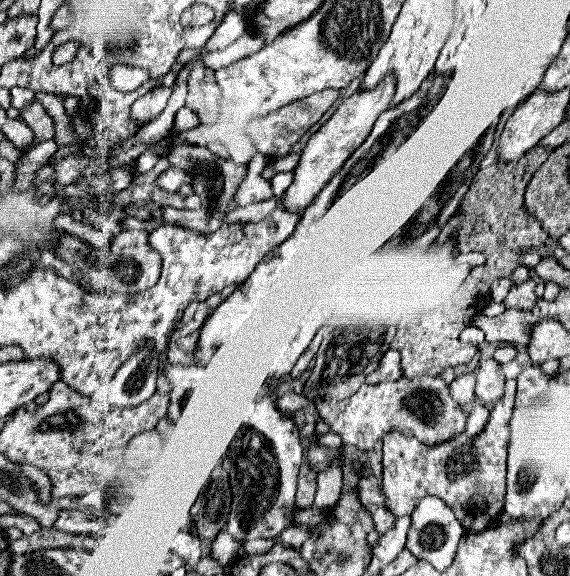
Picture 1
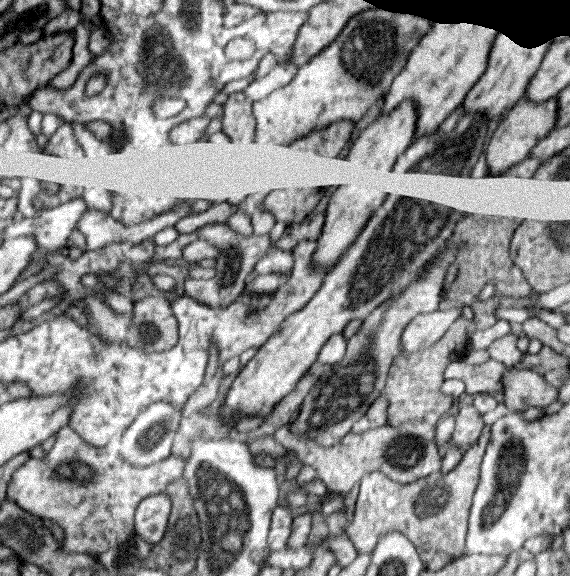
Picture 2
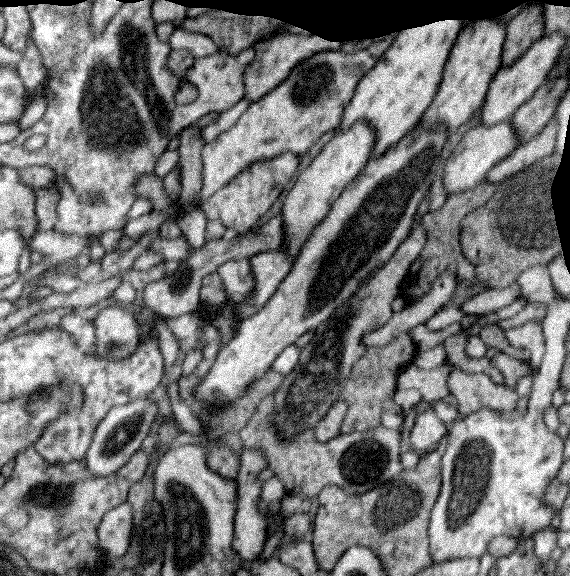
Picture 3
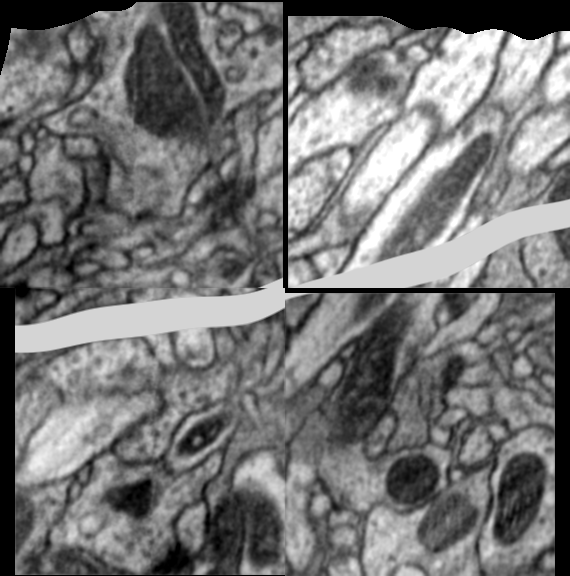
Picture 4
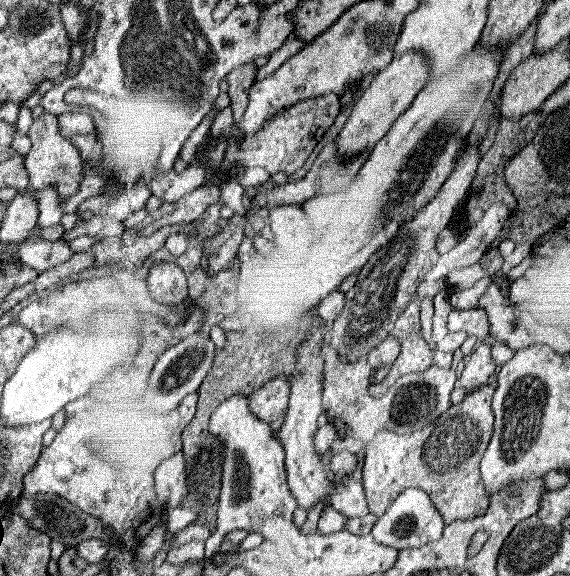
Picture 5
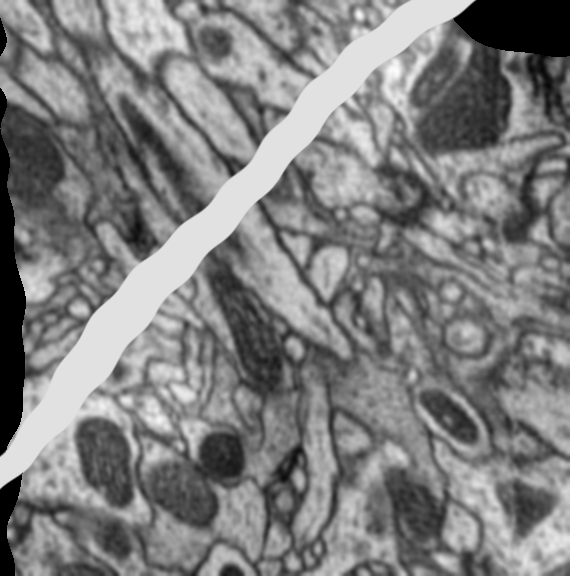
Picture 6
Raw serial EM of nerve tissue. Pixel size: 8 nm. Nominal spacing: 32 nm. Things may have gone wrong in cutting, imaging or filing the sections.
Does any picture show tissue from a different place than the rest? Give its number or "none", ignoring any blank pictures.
none

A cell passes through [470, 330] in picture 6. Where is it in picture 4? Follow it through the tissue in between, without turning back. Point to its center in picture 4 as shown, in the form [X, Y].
[193, 339]

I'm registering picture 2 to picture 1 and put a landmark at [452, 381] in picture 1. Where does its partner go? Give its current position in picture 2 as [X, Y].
[434, 428]

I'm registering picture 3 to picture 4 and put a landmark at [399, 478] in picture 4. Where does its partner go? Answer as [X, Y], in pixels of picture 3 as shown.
[350, 462]

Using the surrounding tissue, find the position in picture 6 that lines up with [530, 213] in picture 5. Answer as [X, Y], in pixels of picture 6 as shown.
[72, 231]

